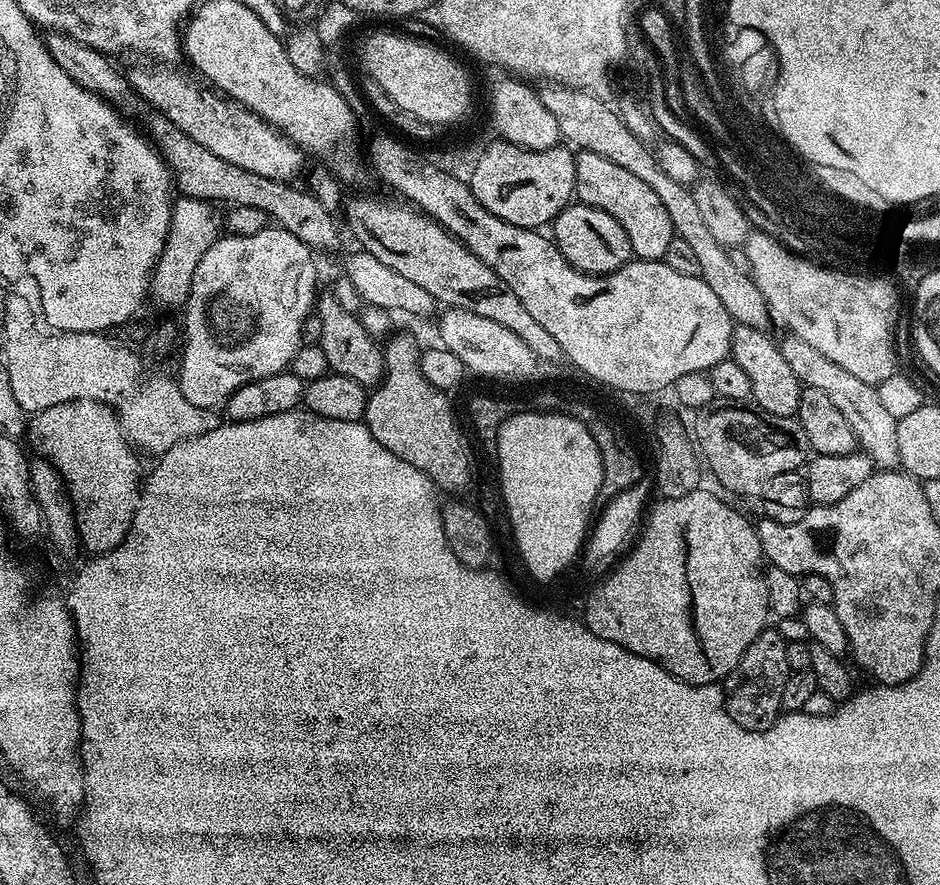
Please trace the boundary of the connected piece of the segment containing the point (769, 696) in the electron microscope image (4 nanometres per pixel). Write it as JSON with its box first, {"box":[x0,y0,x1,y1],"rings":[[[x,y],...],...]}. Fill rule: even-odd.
{"box":[723,627,788,732],"rings":[[[765,627],[764,631],[746,646],[746,654],[742,654],[742,662],[734,666],[734,670],[723,680],[724,705],[742,726],[751,732],[766,730],[782,715],[782,690],[786,687],[788,663],[786,662],[786,646],[788,641],[775,627]]]}

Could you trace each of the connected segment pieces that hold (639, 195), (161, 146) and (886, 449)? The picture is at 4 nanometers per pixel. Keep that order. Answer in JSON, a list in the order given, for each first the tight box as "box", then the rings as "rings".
[{"box":[575,151,674,260],"rings":[[[577,151],[575,157],[575,199],[598,210],[606,210],[606,214],[610,214],[610,218],[614,218],[614,222],[626,230],[626,238],[630,238],[632,251],[639,259],[663,260],[674,233],[670,214],[666,214],[666,206],[662,206],[658,194],[654,194],[654,190],[650,190],[642,178],[634,178],[630,170],[622,170],[622,166],[602,158],[602,154]]]},{"box":[139,110,340,252],"rings":[[[144,110],[139,123],[149,140],[152,141],[160,157],[172,172],[172,179],[179,195],[198,198],[221,205],[235,207],[253,207],[262,210],[269,221],[286,229],[294,238],[301,240],[307,248],[328,252],[340,244],[340,232],[336,229],[336,218],[333,213],[318,202],[311,192],[296,187],[293,183],[274,178],[262,178],[262,174],[250,174],[250,170],[242,170],[242,166],[234,166],[234,162],[226,162],[226,158],[218,158],[218,154],[206,150],[206,146],[198,146],[194,138],[187,136],[170,118],[161,112]]]},{"box":[779,334,900,470],"rings":[[[791,334],[785,335],[785,340],[779,341],[782,358],[786,358],[790,370],[794,370],[794,378],[804,388],[819,390],[830,397],[830,403],[846,417],[850,430],[854,430],[859,451],[865,452],[871,458],[873,465],[880,470],[896,470],[900,468],[900,455],[898,454],[898,426],[894,414],[884,408],[878,398],[875,384],[862,382],[862,378],[850,374],[850,370],[842,370],[842,366],[830,362],[814,350],[814,346],[802,342],[802,338]]]}]

